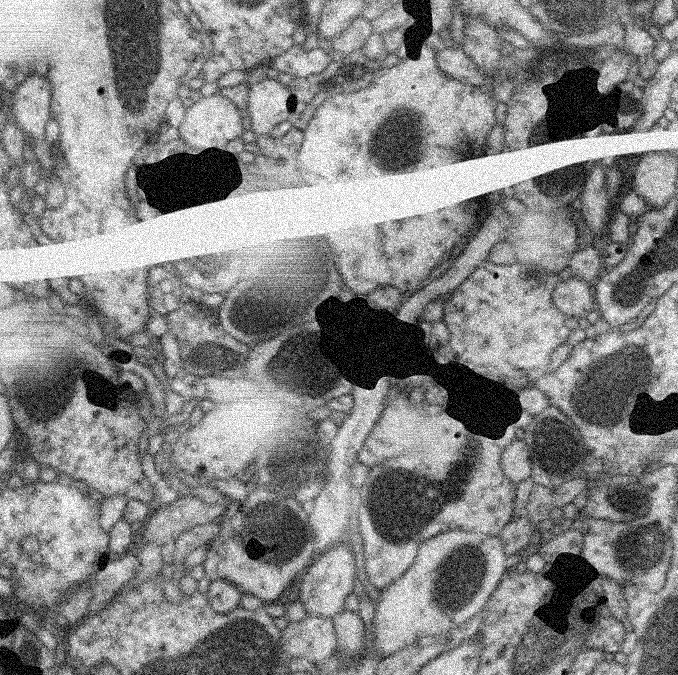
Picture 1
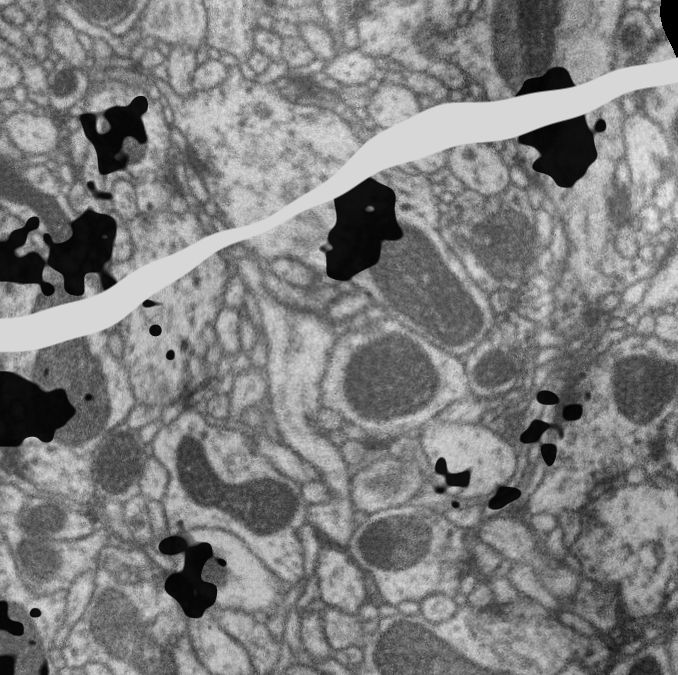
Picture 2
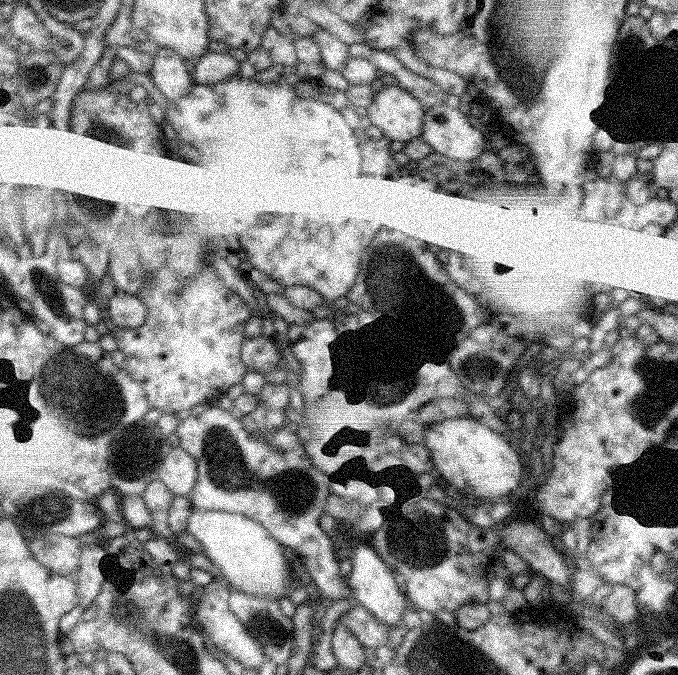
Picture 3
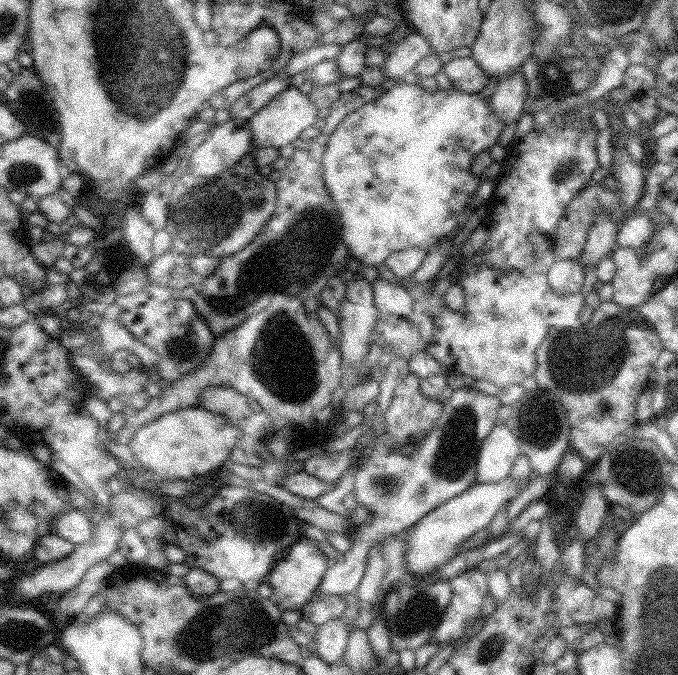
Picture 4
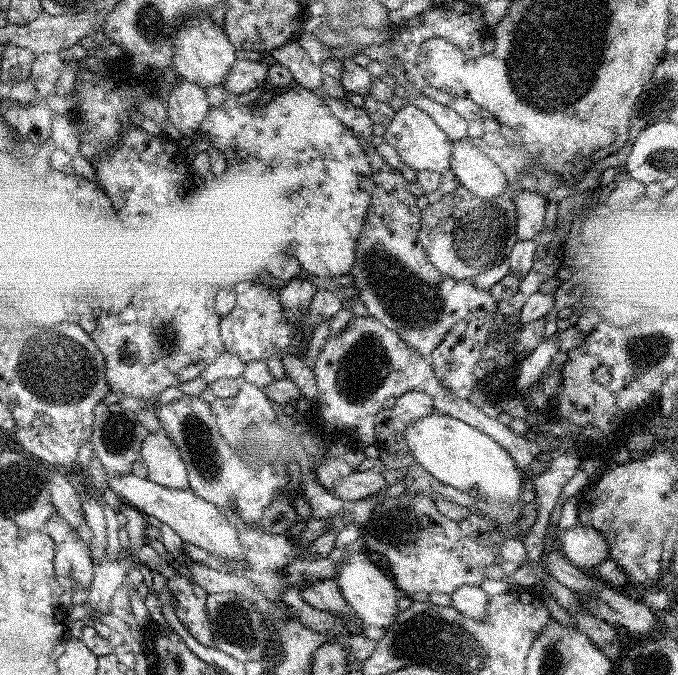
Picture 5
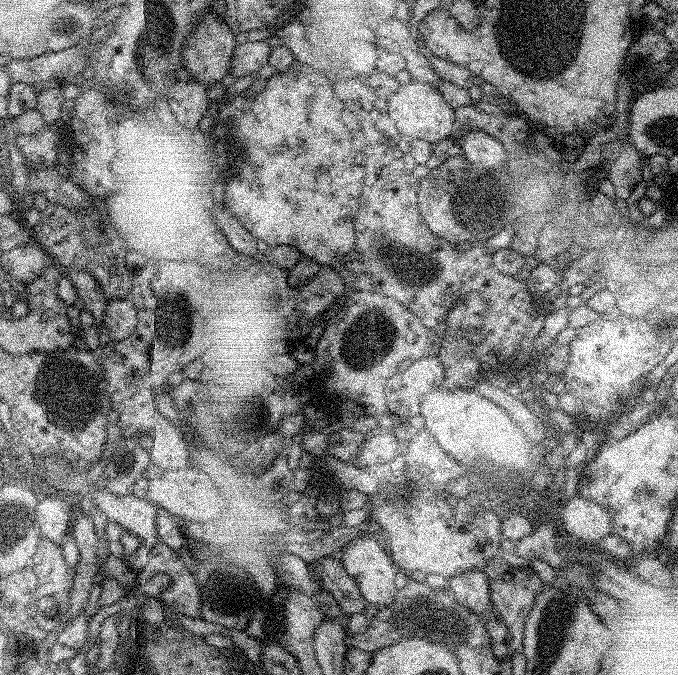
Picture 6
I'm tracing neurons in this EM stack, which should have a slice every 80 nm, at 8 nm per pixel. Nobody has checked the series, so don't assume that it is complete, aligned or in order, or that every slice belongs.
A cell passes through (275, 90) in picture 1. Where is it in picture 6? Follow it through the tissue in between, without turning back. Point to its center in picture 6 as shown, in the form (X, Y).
(417, 109)

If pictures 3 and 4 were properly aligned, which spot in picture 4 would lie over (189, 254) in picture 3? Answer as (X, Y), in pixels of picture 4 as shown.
(512, 220)

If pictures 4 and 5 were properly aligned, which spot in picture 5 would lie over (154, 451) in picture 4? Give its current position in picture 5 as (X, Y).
(482, 459)

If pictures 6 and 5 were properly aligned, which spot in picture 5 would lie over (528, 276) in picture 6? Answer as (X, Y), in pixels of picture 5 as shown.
(520, 304)

